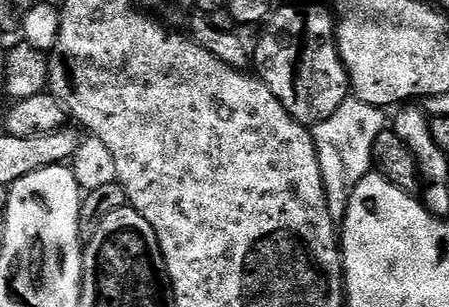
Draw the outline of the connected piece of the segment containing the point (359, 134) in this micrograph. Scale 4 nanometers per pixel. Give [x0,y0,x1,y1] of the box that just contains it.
[312,97,388,221]

